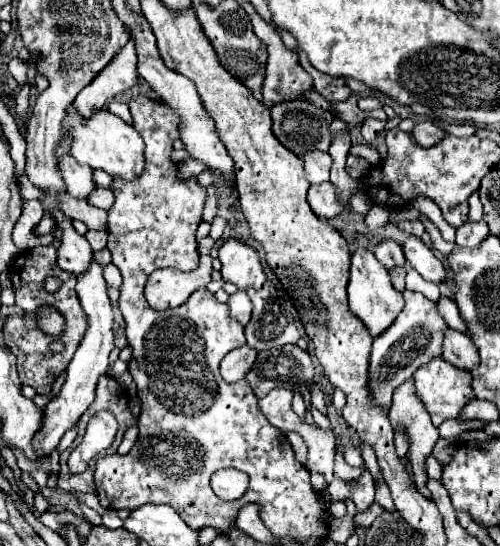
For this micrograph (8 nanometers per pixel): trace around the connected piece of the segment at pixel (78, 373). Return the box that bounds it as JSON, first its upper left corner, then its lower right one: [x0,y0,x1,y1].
[36,259,114,455]

